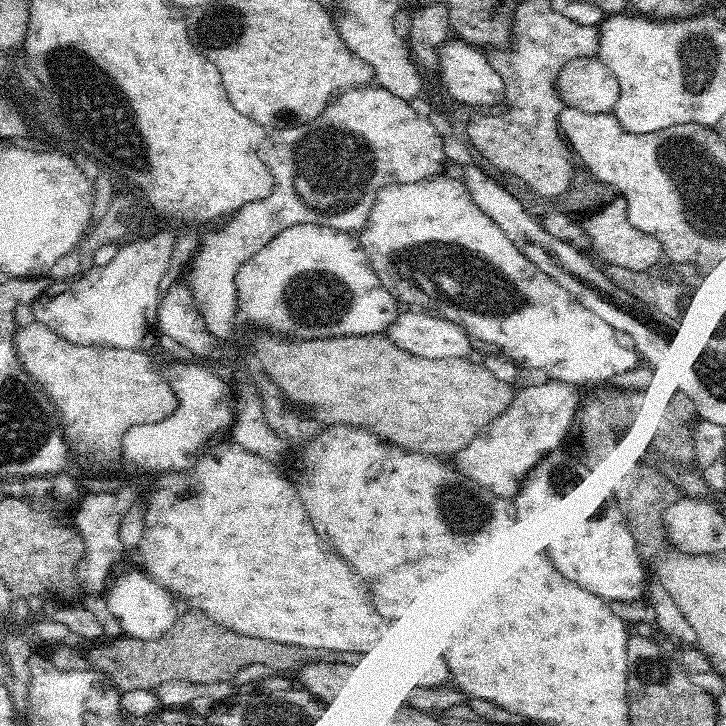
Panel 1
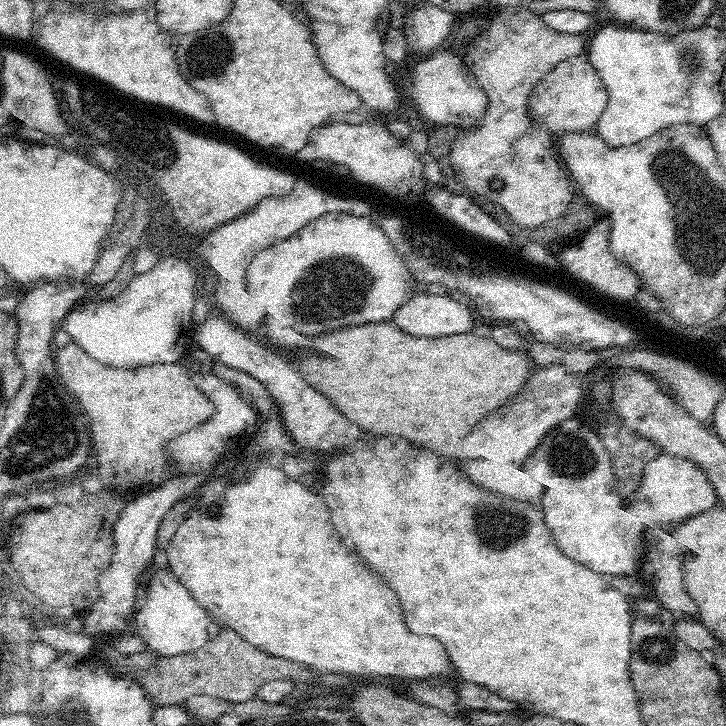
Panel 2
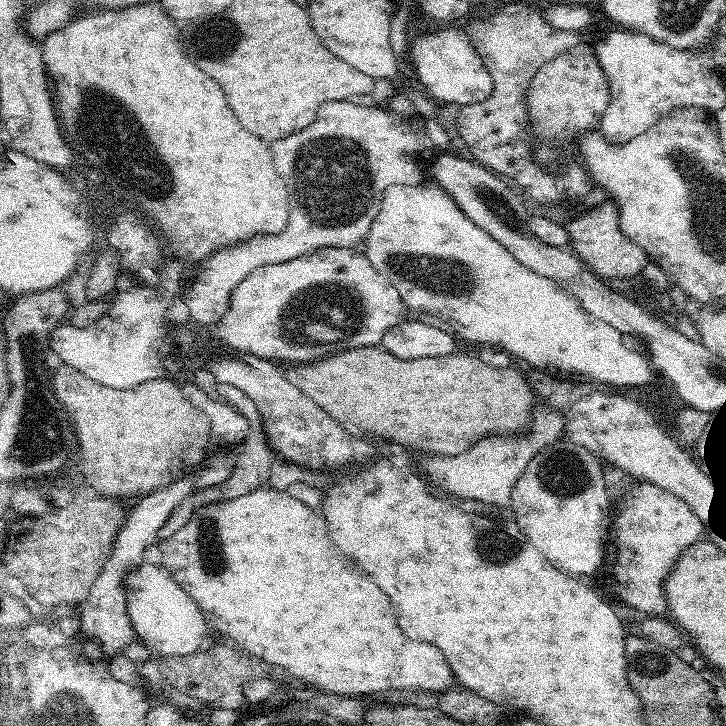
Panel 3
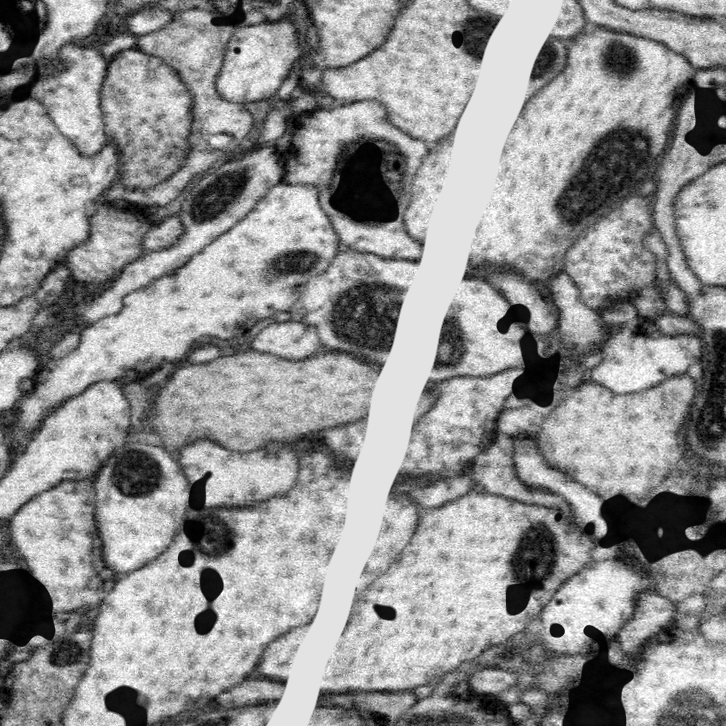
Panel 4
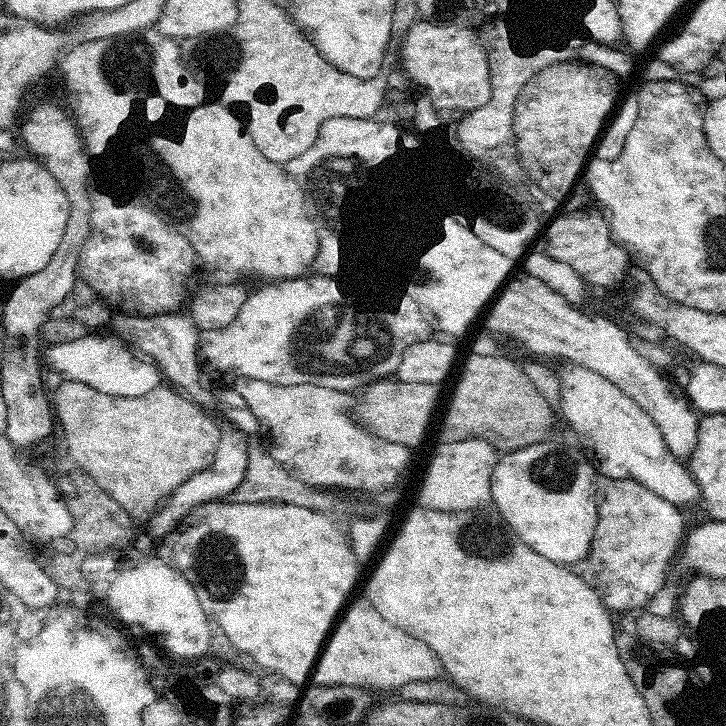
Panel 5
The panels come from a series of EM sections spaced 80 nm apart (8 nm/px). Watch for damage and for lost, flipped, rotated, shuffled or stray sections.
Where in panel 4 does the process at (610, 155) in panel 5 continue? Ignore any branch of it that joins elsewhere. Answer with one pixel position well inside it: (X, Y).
(68, 87)

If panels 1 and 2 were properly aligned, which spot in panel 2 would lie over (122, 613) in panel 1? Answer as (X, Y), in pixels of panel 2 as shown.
(153, 630)

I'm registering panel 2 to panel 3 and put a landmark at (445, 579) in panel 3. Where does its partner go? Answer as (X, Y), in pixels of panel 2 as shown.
(452, 573)

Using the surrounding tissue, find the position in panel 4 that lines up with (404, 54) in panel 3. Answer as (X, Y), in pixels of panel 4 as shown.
(295, 54)

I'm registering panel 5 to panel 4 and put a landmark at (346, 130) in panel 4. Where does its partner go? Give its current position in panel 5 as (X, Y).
(368, 143)

